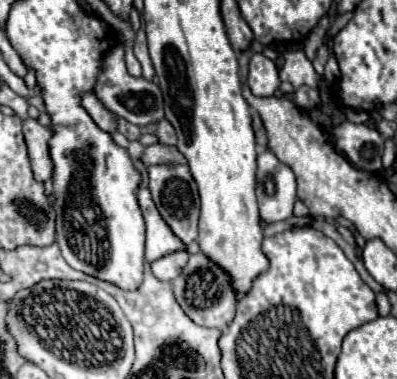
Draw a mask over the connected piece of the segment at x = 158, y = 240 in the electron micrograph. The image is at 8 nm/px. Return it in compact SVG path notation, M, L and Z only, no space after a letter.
M146 187L138 189L138 205L142 209L144 221L146 221L146 261L156 261L164 257L166 253L186 249L176 235L172 235L170 227L160 219L160 213L156 211L156 205L152 203L150 191Z

